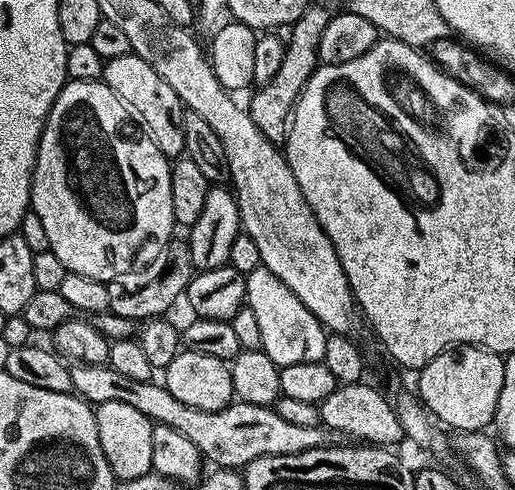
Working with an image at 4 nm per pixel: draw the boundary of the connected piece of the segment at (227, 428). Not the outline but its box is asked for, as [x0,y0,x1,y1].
[71,363,333,469]

